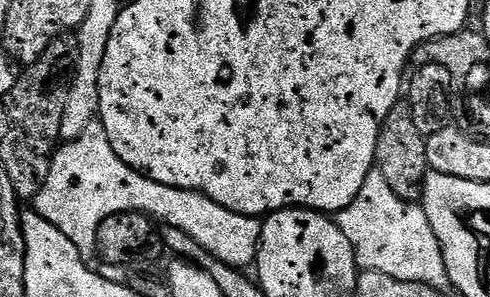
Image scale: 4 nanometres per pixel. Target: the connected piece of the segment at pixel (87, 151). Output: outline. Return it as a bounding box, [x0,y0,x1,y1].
[33,121,263,269]

